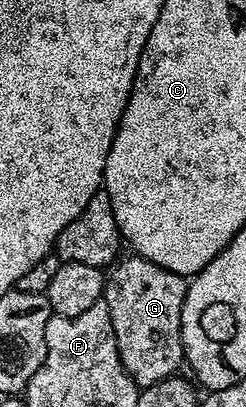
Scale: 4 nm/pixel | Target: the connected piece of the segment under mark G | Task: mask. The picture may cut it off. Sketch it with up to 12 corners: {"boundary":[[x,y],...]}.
{"boundary":[[131,254],[101,300],[123,369],[144,389],[184,363],[188,281]]}

